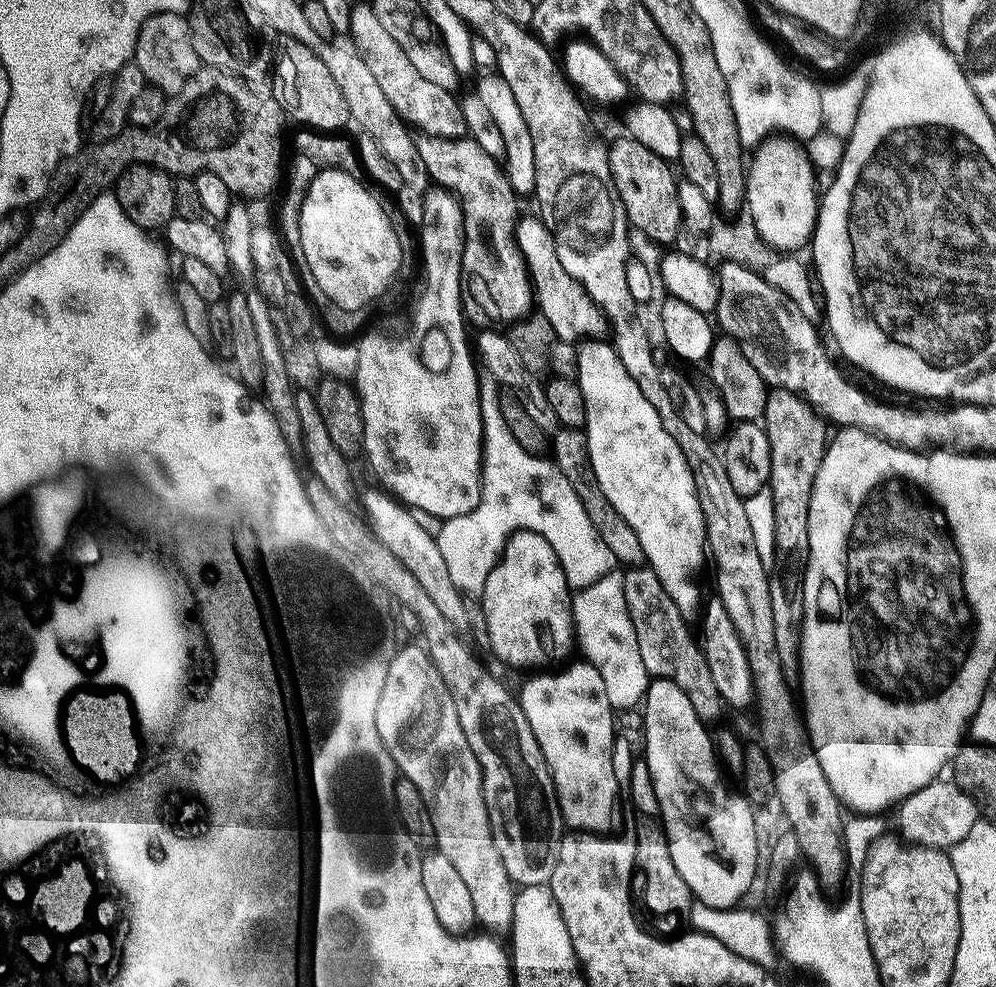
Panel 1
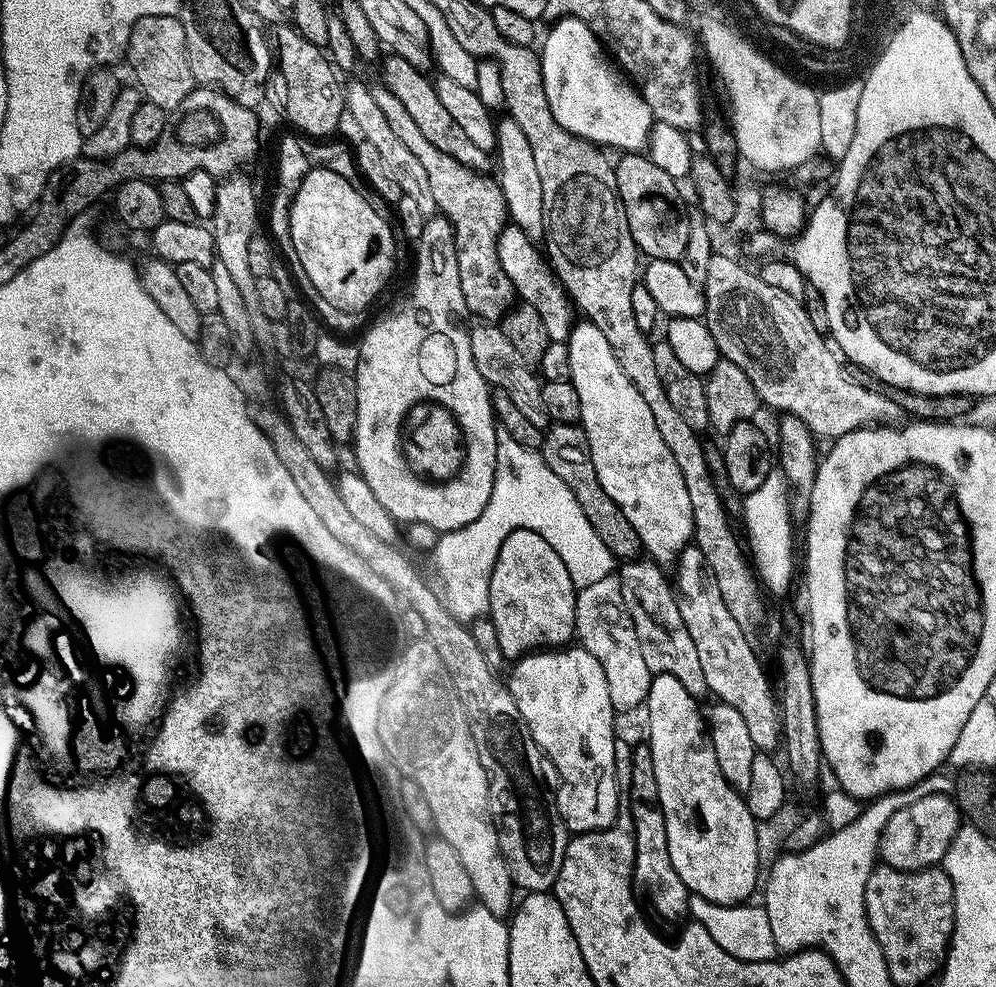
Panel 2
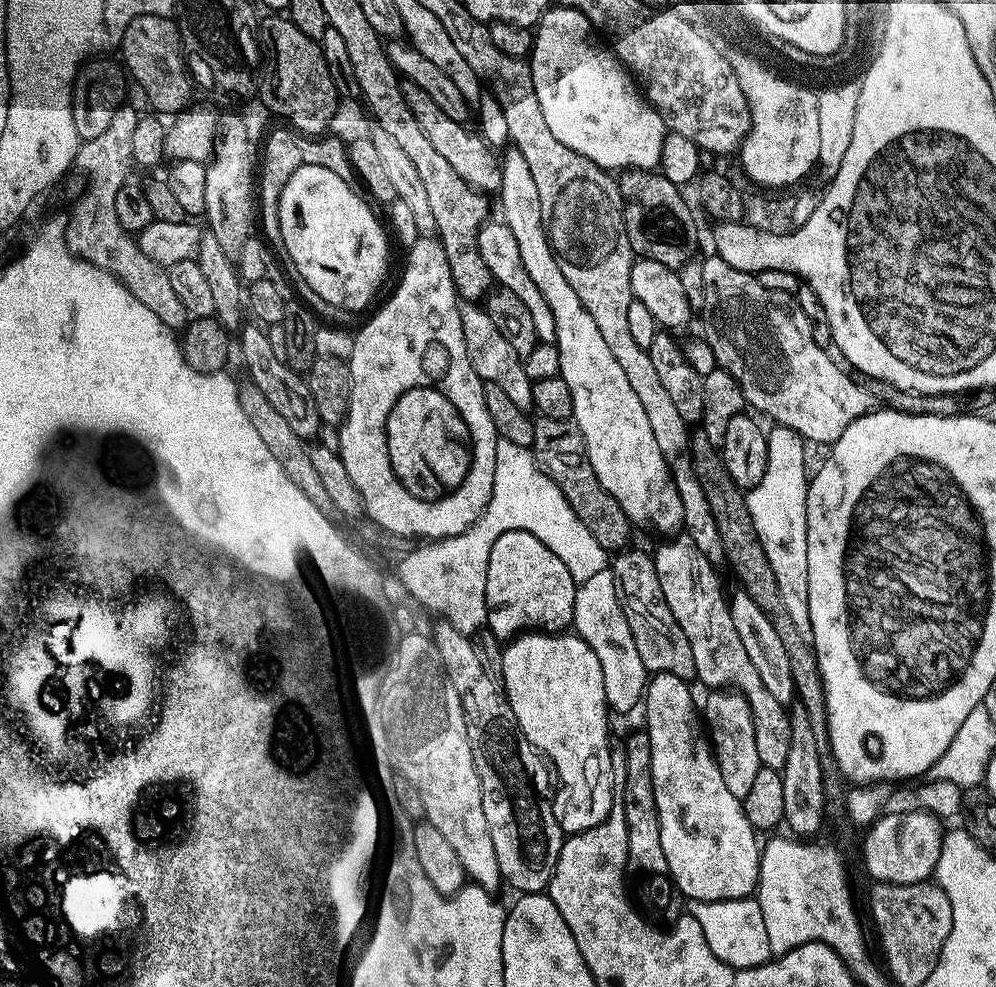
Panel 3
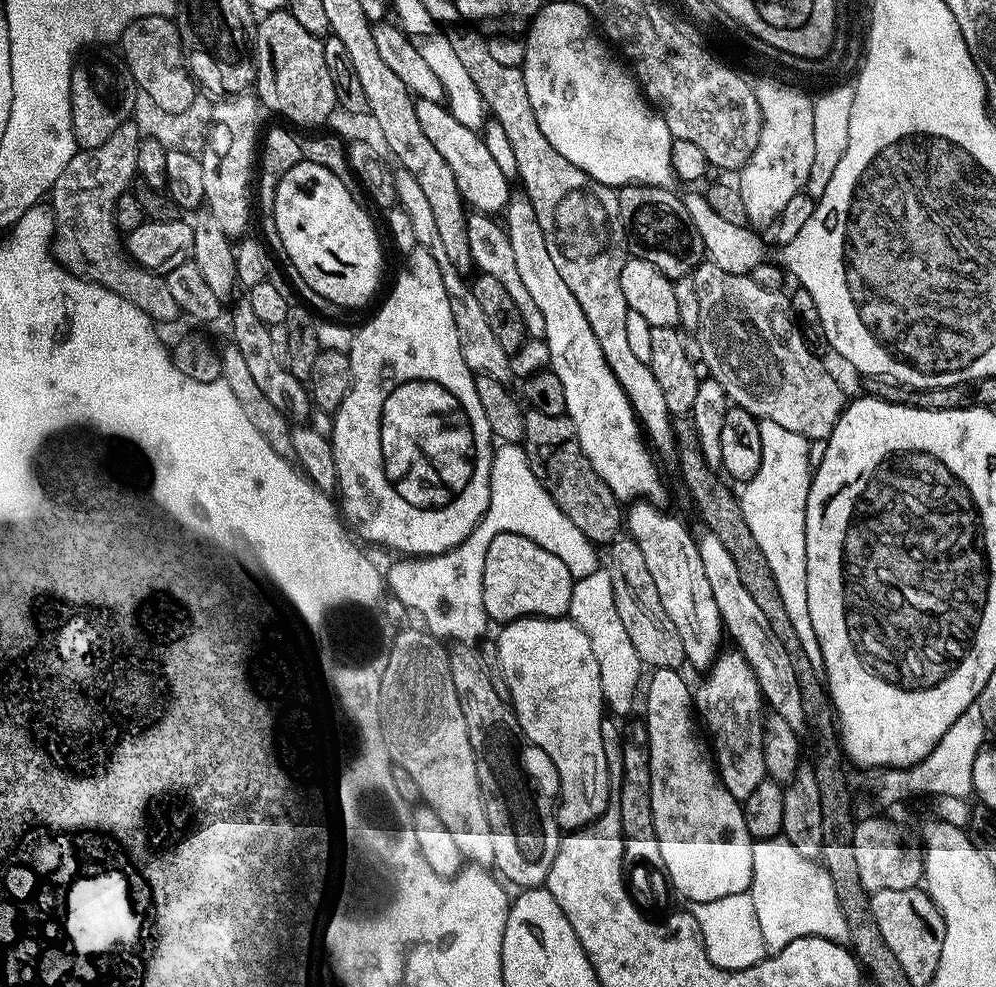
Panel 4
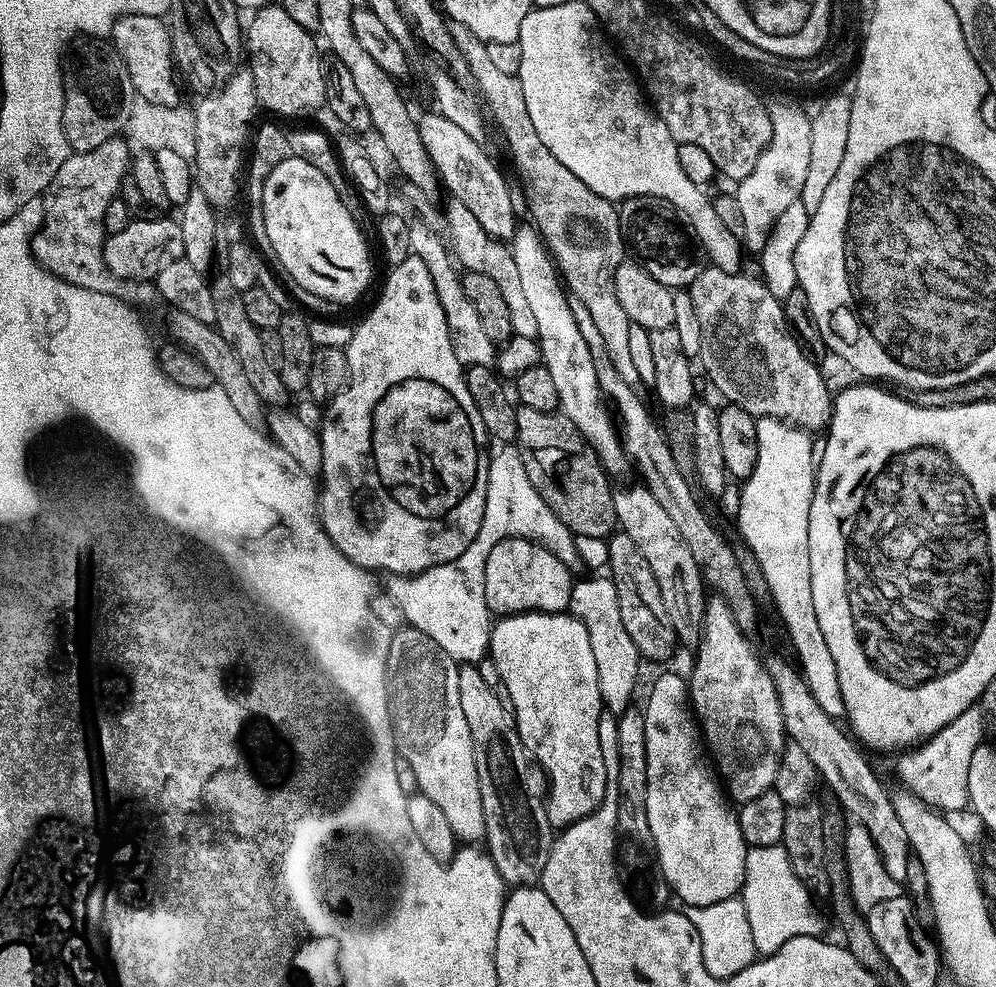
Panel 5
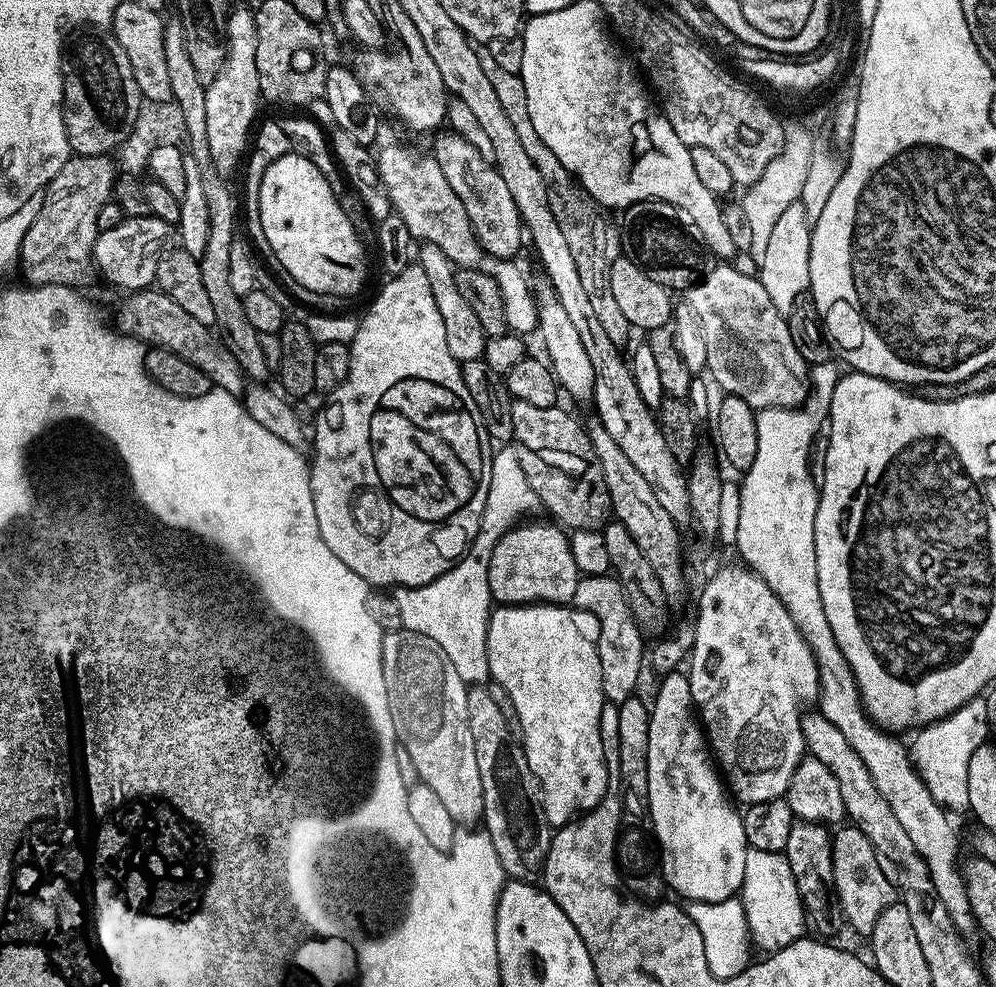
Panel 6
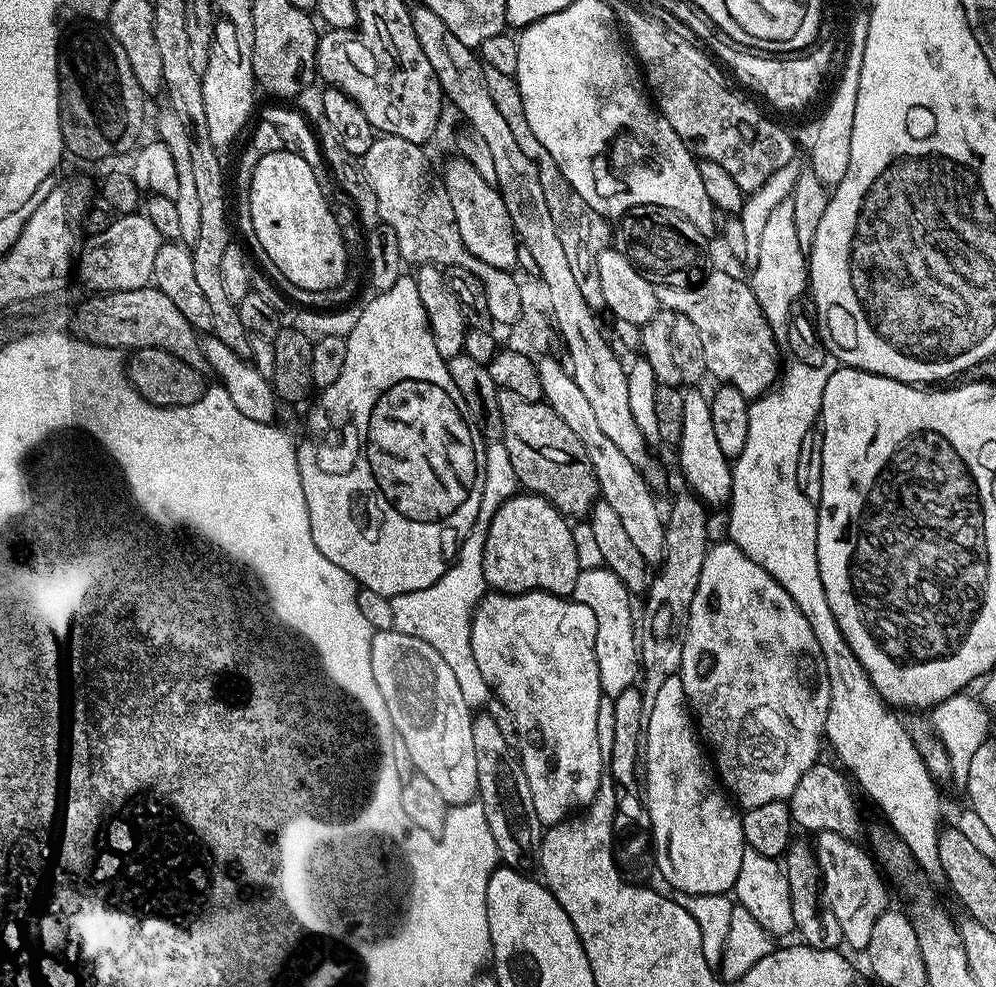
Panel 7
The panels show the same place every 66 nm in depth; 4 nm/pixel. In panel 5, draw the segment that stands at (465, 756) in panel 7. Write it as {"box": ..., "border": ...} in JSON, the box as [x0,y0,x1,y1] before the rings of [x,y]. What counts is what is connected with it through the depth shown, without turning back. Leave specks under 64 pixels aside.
{"box":[386,626,486,842],"border":[[[403,626],[393,631],[392,641],[390,642],[390,658],[388,659],[388,691],[386,699],[390,705],[390,713],[392,716],[392,733],[396,739],[396,751],[399,759],[408,763],[408,768],[412,771],[412,776],[416,779],[419,791],[426,797],[430,798],[430,802],[438,802],[438,806],[442,806],[442,814],[446,814],[446,822],[450,822],[452,833],[464,842],[478,842],[484,836],[484,816],[486,820],[486,808],[484,812],[484,796],[482,791],[482,769],[476,759],[476,747],[472,741],[470,734],[470,726],[466,722],[466,714],[462,714],[462,698],[458,694],[458,674],[460,668],[457,661],[450,658],[450,654],[446,654],[446,650],[442,650],[442,646],[438,646],[438,642],[434,642],[434,638],[430,638],[426,634],[422,634],[422,630],[411,626]]]}

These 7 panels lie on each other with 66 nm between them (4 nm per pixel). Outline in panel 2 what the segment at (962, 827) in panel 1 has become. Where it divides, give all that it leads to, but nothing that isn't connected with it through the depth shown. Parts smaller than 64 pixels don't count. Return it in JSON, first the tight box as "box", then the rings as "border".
{"box":[878,793,962,872],"border":[[[942,793],[930,794],[921,798],[912,806],[895,813],[884,828],[880,836],[878,856],[887,867],[896,868],[899,872],[919,872],[922,868],[930,868],[939,865],[943,861],[950,842],[956,837],[956,832],[962,827],[962,813],[951,795]]]}

